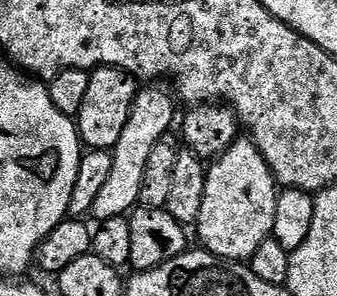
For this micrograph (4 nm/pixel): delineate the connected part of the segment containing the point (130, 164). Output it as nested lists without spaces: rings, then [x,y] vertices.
[[[150,84],[147,88],[139,89],[134,107],[132,108],[132,116],[128,116],[128,124],[124,124],[124,132],[120,135],[120,140],[112,151],[114,159],[112,160],[112,172],[108,176],[104,188],[100,188],[100,193],[96,196],[96,204],[94,205],[92,214],[98,222],[103,222],[109,218],[120,218],[129,215],[131,211],[139,205],[140,202],[140,188],[144,184],[144,168],[148,168],[148,159],[152,152],[152,148],[156,148],[156,140],[160,140],[160,136],[171,133],[173,124],[176,122],[176,114],[174,118],[174,102],[176,98],[169,89],[165,90],[165,85]]]

